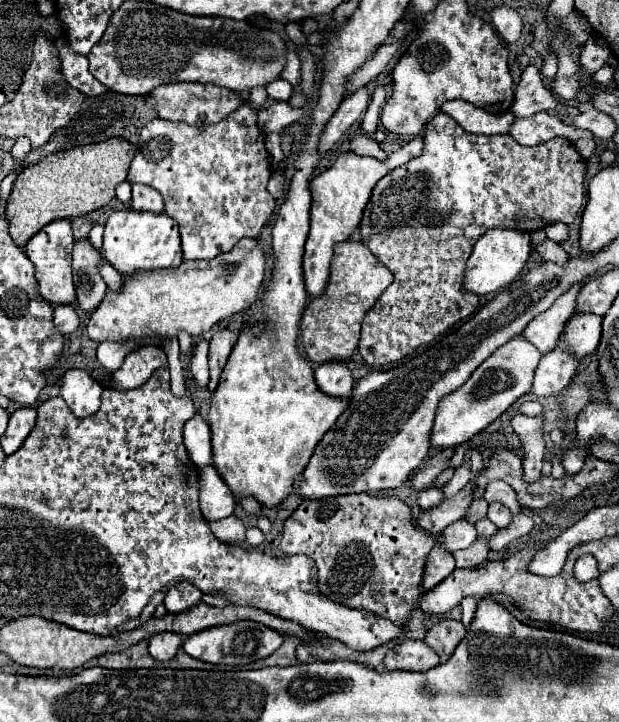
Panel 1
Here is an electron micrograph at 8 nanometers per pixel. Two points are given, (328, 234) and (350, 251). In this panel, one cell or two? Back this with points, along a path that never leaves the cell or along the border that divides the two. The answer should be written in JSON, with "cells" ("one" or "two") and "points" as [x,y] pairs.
{"cells":"two","points":[[308,299],[323,296],[330,278],[330,267],[334,258],[334,249],[341,242],[346,242],[350,239]]}

